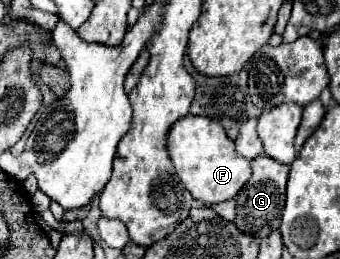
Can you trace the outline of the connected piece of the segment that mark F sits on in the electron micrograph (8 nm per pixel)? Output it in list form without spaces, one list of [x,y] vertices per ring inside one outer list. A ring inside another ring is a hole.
[[[188,114],[180,122],[176,122],[176,126],[172,126],[168,134],[166,146],[176,166],[176,174],[182,178],[186,190],[192,194],[194,200],[206,206],[234,198],[252,174],[250,162],[238,156],[234,142],[226,136],[224,128],[218,122],[204,116]]]

